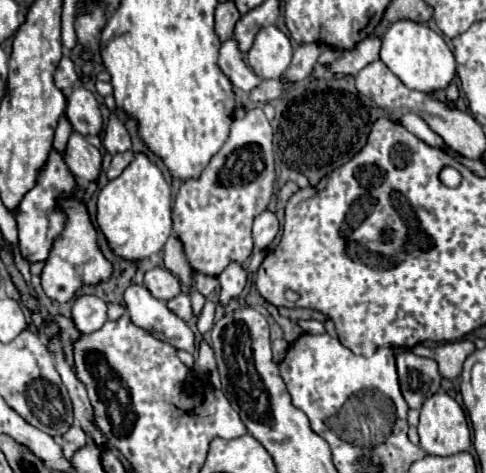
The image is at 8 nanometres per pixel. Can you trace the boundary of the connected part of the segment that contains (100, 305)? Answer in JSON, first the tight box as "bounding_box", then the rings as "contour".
{"bounding_box":[72,295,106,333],"contour":[[[82,295],[72,305],[72,319],[80,333],[96,331],[106,321],[106,303],[96,295]]]}

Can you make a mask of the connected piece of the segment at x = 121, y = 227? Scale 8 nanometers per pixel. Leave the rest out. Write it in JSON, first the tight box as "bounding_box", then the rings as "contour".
{"bounding_box":[96,153,172,261],"contour":[[[142,153],[134,157],[120,177],[100,189],[96,207],[96,221],[110,251],[124,261],[144,261],[150,255],[160,253],[172,233],[170,187],[160,169]]]}

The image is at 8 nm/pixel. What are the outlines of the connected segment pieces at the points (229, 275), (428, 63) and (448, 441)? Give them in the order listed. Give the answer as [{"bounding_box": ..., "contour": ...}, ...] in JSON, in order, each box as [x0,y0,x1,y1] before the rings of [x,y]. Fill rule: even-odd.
[{"bounding_box":[218,263,246,307],"contour":[[[230,263],[218,275],[218,281],[220,281],[220,305],[226,307],[232,299],[236,299],[242,293],[246,285],[246,271],[238,263]]]},{"bounding_box":[380,21,456,93],"contour":[[[396,21],[382,35],[380,61],[408,87],[422,93],[436,93],[448,89],[456,77],[456,59],[442,35],[432,31],[428,25],[412,21]]]},{"bounding_box":[418,391,470,457],"contour":[[[438,391],[424,401],[424,405],[420,409],[418,435],[420,435],[420,447],[428,455],[448,457],[448,455],[456,455],[460,451],[468,451],[468,447],[470,447],[470,429],[466,423],[466,415],[464,415],[462,407],[444,391]]]}]

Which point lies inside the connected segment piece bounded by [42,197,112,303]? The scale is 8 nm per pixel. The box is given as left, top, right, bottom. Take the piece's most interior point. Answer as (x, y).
(75, 260)

